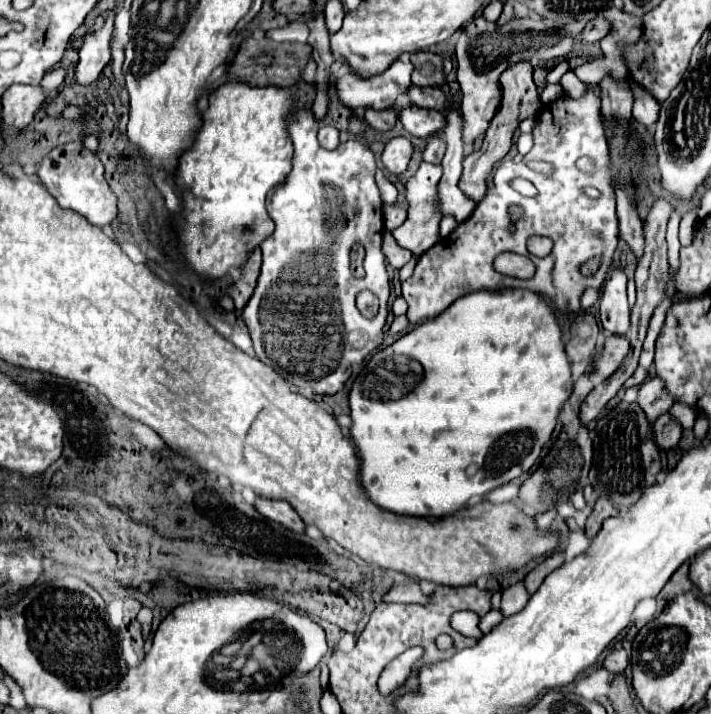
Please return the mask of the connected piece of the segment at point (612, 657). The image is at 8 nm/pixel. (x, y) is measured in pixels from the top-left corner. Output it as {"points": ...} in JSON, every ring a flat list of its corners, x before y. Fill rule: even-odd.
{"points":[[625,649,612,650,609,656,605,658,605,664,603,664,609,672,615,672,615,674,624,673,629,666,629,658,627,658,627,652]]}

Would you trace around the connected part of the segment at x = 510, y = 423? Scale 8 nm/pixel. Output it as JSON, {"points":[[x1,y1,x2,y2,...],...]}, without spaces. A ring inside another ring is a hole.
{"points":[[529,290,469,292,463,298,457,298,443,314,439,314,439,318,419,324,419,328,401,336,395,344,379,350,353,382,353,388,349,394,349,408,351,408,351,420,353,420,351,440,355,442,355,448,359,450,359,458,361,458,363,488,367,488,369,498,377,506,383,506,385,510,391,510,397,514,437,516,437,518,455,514,463,506,467,506,473,496,485,496,497,486,519,478,523,472,529,472,537,464,537,460,541,458,543,446,549,442,553,434,553,428,557,424,557,416,563,404,573,394,573,384,575,380,571,376,571,362,565,352,563,330,553,310,549,308,549,304,543,300,541,294,535,294]]}

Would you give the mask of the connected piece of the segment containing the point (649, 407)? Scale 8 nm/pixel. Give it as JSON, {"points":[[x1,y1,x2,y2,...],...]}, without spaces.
{"points":[[655,376,649,382,641,384,637,402,639,406,643,406,647,418,651,418,651,424,653,424,659,414,667,412,675,404,675,396,669,394,669,390,665,388,665,382,659,376]]}

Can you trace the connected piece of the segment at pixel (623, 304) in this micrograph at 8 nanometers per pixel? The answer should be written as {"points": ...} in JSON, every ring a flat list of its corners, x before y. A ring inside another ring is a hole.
{"points":[[611,268,609,278,601,288,599,320,607,332,625,334,630,329,630,308,627,296,627,276,623,268]]}

